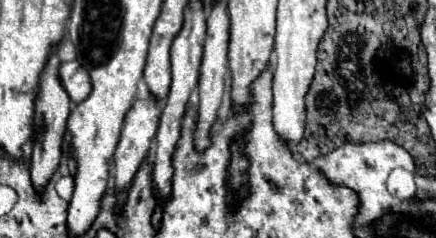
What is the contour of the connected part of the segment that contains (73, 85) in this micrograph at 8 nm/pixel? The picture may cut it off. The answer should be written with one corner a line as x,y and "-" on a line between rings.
76,60
64,62
60,66
60,78
62,78
62,84
64,84
70,100
76,104
82,102
88,96
88,92
92,90
88,72

